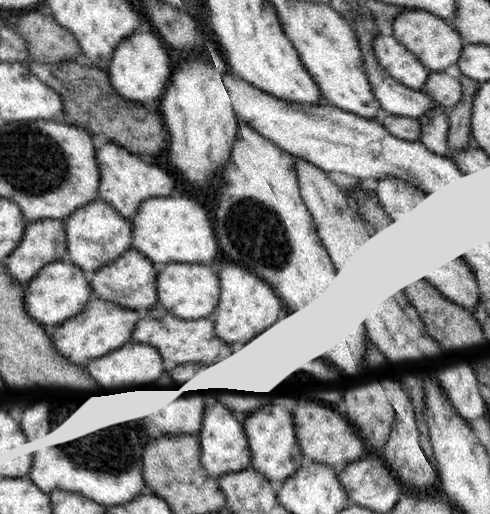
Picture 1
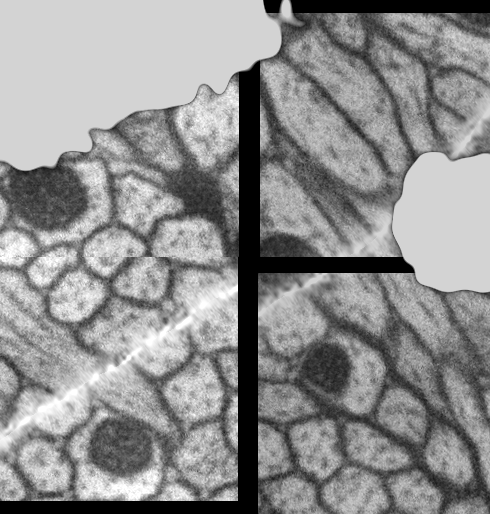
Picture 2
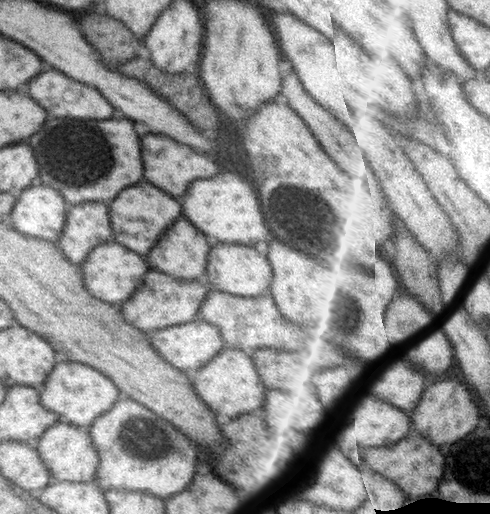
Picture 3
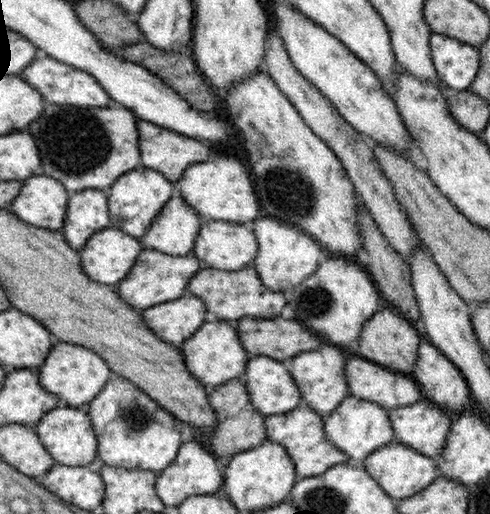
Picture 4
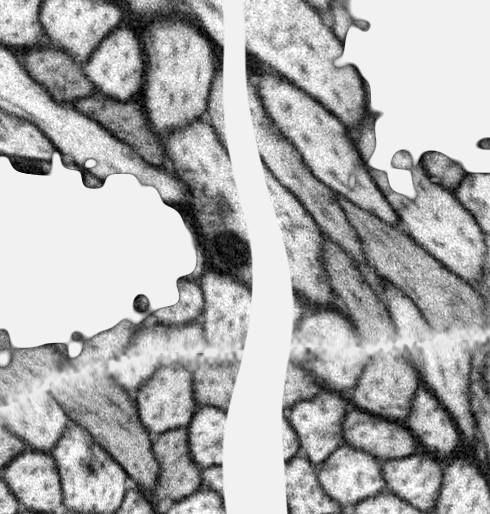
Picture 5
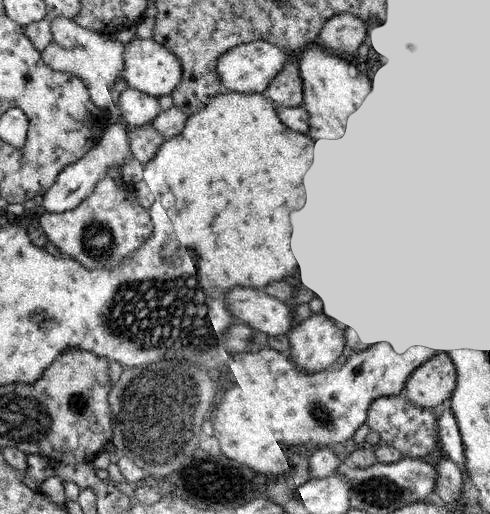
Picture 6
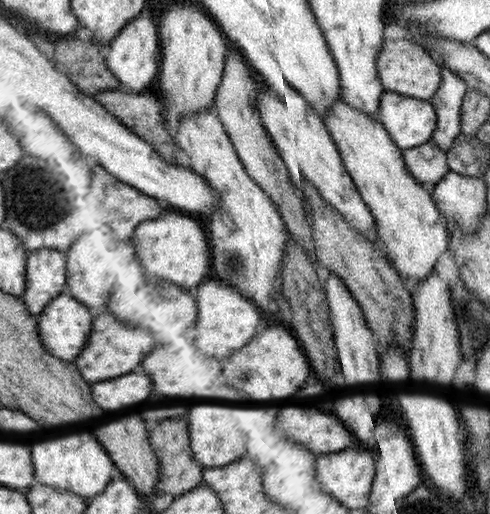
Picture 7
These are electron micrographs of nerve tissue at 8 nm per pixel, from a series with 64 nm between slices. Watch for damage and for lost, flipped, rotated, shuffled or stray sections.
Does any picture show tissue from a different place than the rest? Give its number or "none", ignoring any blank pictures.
6

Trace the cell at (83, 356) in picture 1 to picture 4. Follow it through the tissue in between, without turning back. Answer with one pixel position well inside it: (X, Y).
(157, 280)

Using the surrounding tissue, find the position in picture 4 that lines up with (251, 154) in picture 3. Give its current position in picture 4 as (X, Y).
(242, 135)

